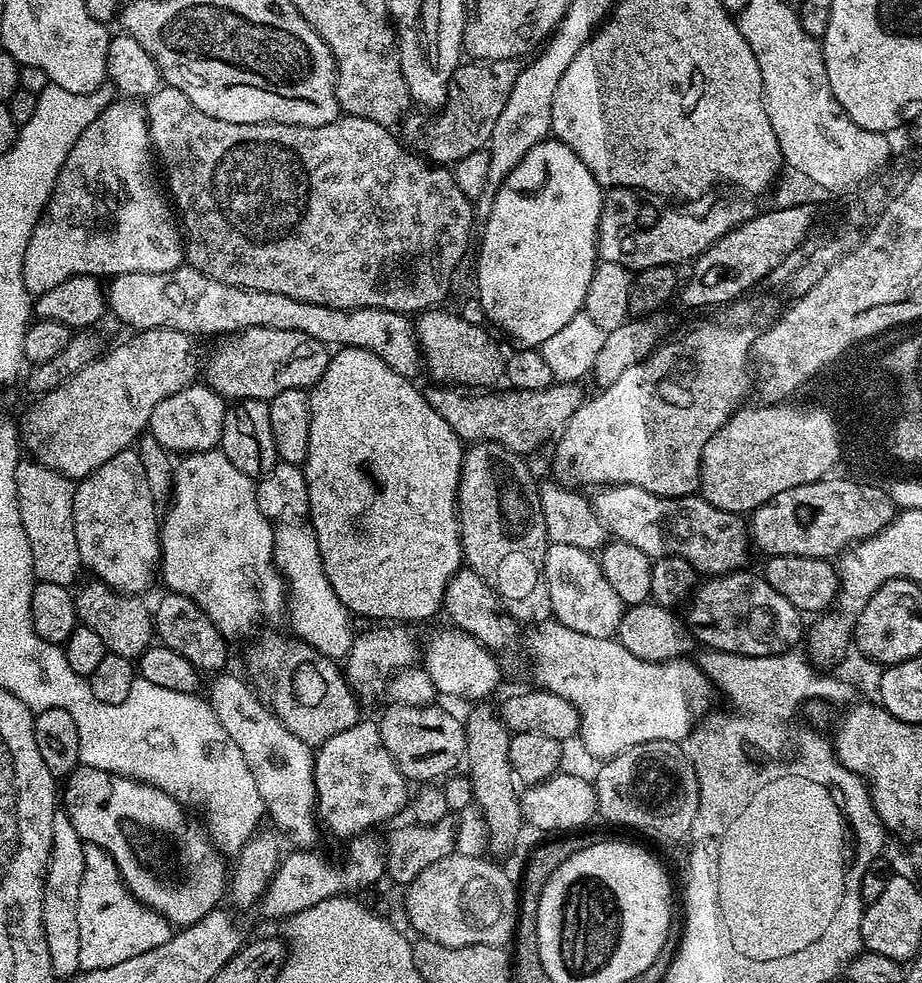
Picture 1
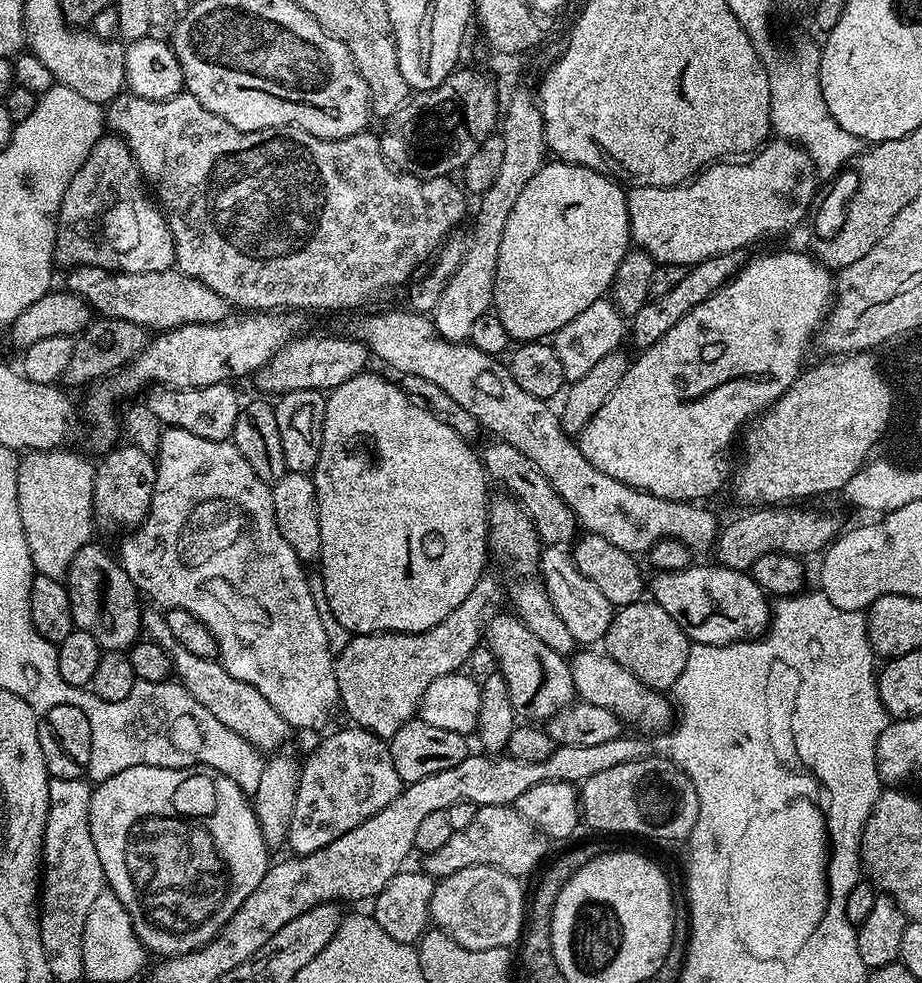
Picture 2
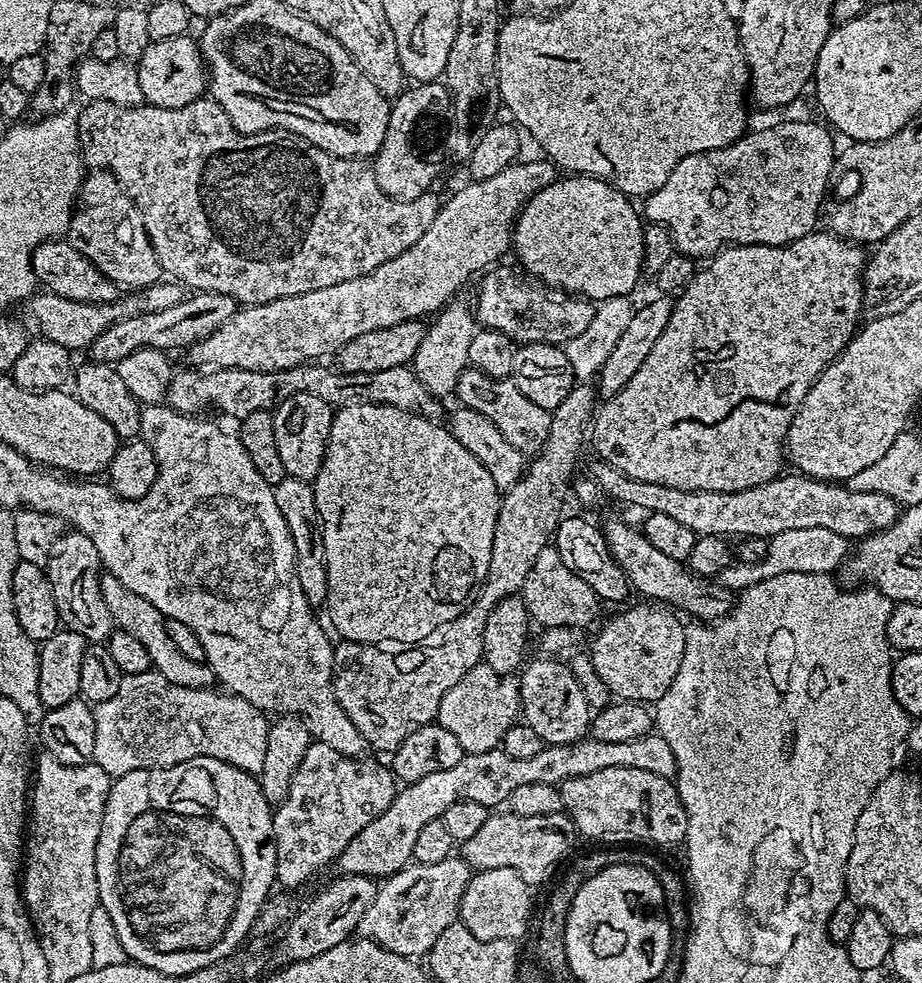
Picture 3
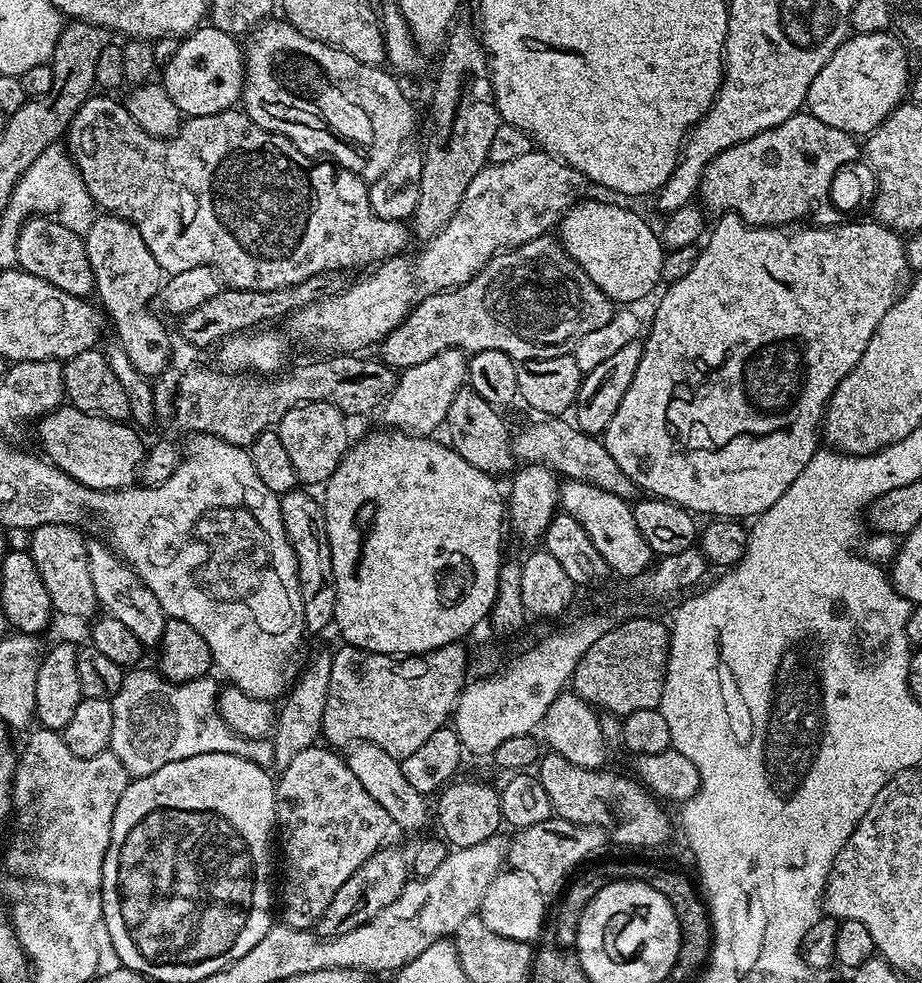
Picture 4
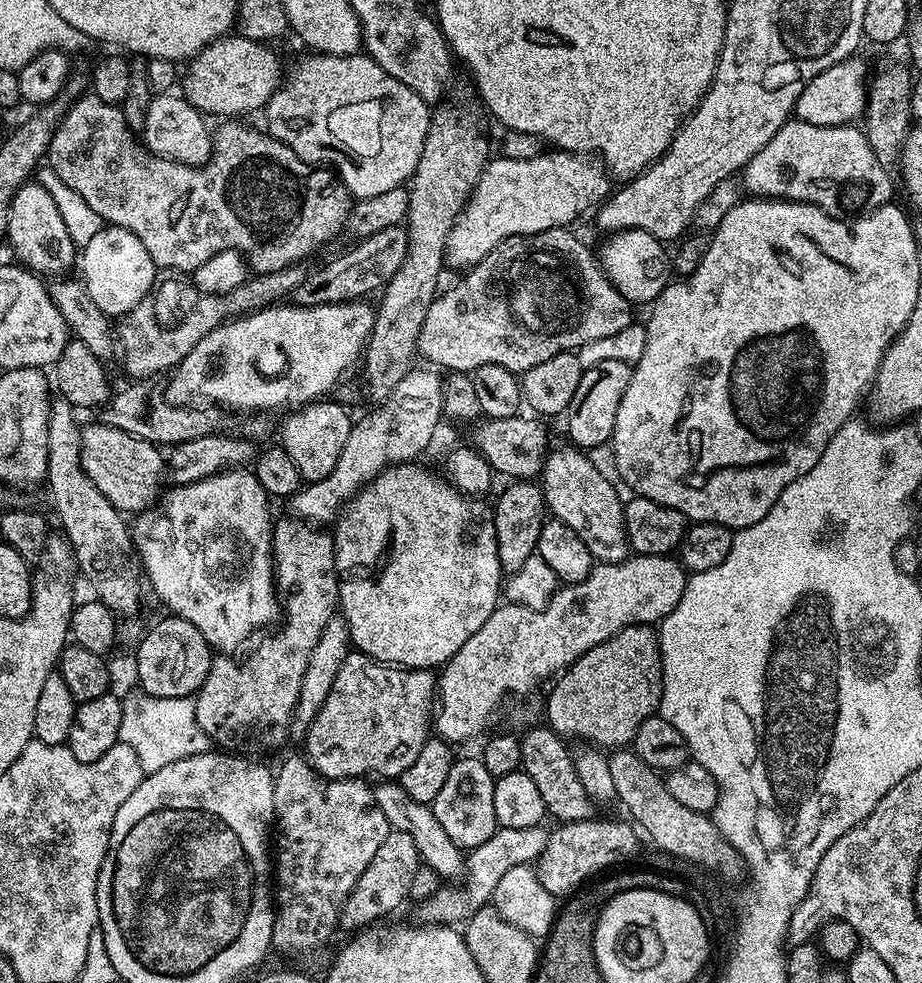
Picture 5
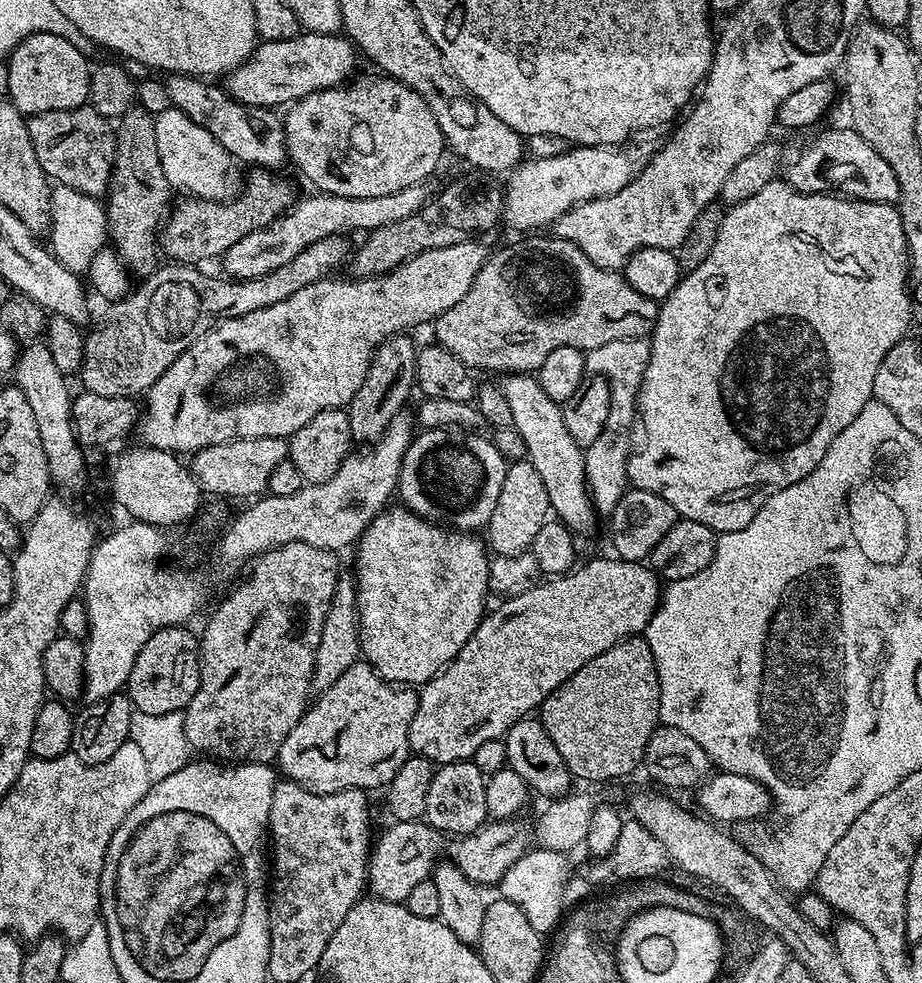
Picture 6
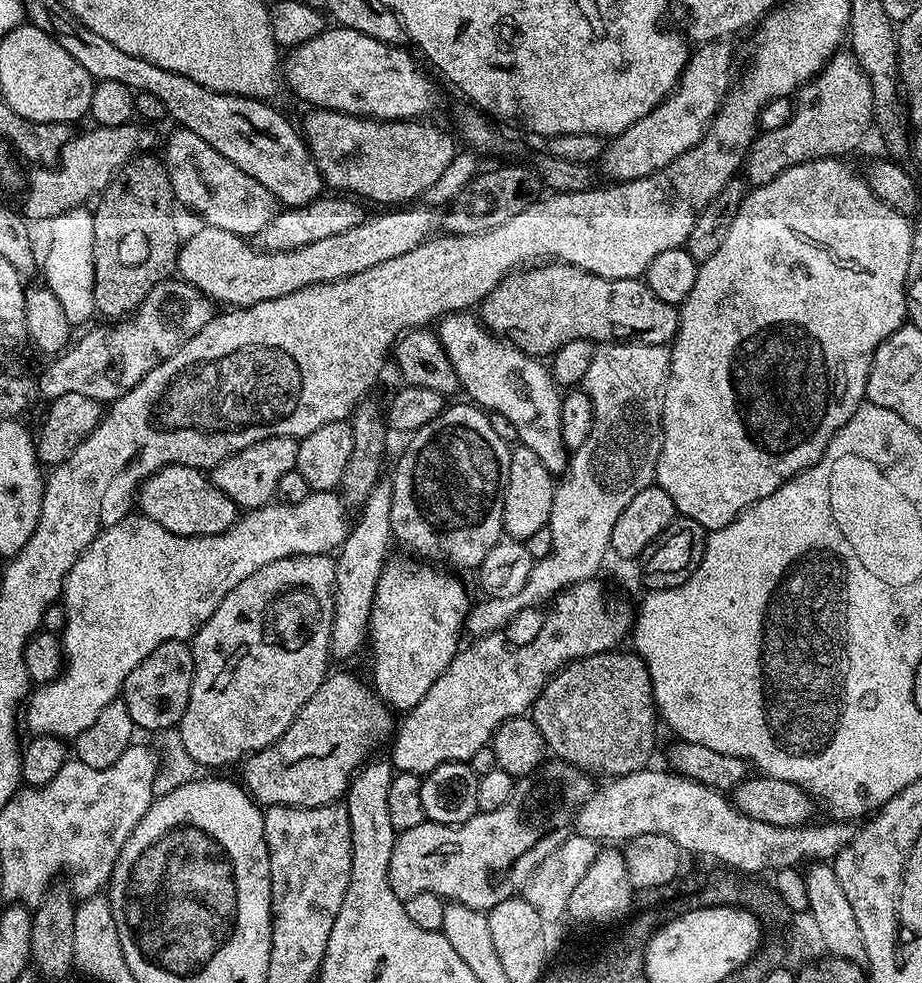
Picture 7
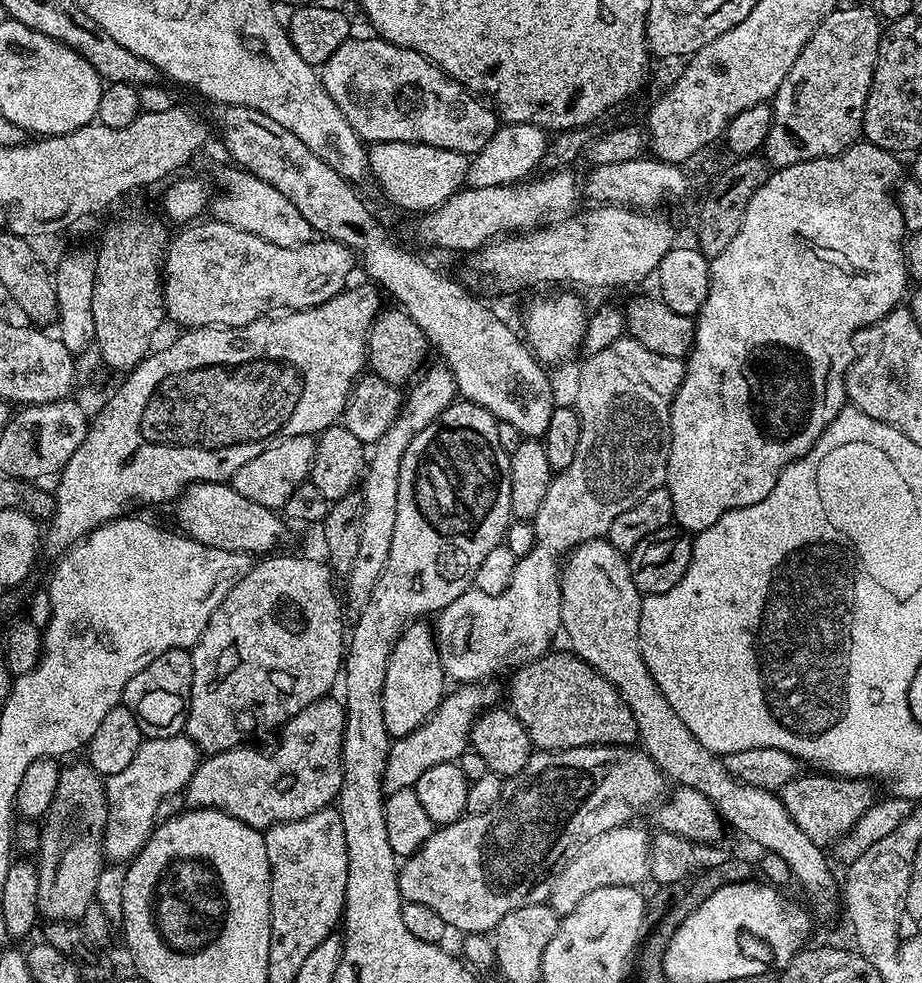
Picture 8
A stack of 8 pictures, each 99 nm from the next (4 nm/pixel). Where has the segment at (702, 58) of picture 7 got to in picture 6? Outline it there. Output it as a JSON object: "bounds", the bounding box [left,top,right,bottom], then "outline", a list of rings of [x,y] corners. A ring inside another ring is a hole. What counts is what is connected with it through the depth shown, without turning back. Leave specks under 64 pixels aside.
{"bounds":[503,144,653,230],"outline":[[[599,144],[597,148],[587,146],[574,146],[568,151],[552,158],[528,158],[521,162],[517,168],[513,168],[506,180],[506,199],[504,201],[503,223],[512,228],[536,228],[532,230],[544,230],[547,226],[555,225],[562,214],[566,214],[574,206],[582,202],[590,202],[594,198],[610,198],[610,194],[618,194],[622,186],[634,182],[638,174],[648,165],[652,158],[653,149],[644,144]]]}

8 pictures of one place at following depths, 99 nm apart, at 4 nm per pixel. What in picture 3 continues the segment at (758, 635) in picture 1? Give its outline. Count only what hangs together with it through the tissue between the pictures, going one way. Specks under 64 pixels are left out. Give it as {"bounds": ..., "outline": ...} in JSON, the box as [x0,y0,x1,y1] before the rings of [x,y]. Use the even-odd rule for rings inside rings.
{"bounds":[602,520,734,622],"outline":[[[608,520],[602,524],[602,531],[615,562],[620,565],[631,584],[631,591],[641,592],[645,601],[659,602],[681,613],[689,612],[696,616],[692,618],[700,622],[715,622],[732,611],[734,596],[731,591],[720,587],[711,579],[694,576],[681,561],[662,554],[662,550],[655,546],[650,546],[639,527],[631,528],[624,520]]]}

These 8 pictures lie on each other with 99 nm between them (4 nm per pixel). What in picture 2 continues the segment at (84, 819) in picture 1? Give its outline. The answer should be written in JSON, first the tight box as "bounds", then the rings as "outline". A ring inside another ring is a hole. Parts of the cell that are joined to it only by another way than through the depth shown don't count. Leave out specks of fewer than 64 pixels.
{"bounds":[88,766,270,958],"outline":[[[130,766],[118,774],[105,776],[92,789],[88,821],[90,822],[90,838],[94,838],[94,850],[98,850],[98,862],[102,862],[107,887],[122,902],[122,906],[126,906],[134,930],[145,948],[149,953],[156,955],[157,952],[157,957],[160,958],[181,956],[209,944],[228,925],[232,915],[242,906],[242,902],[250,898],[250,894],[254,894],[254,890],[260,885],[270,867],[270,859],[268,860],[270,849],[262,838],[262,830],[258,826],[258,818],[252,809],[249,793],[241,790],[229,776],[213,768]]]}

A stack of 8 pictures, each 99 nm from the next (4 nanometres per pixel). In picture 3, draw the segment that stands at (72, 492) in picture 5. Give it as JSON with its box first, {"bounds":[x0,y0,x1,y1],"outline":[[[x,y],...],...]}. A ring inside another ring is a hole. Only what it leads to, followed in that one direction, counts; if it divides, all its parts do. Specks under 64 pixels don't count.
{"bounds":[100,574,217,688],"outline":[[[107,574],[101,575],[100,585],[102,596],[106,598],[106,604],[110,606],[113,621],[118,625],[119,631],[126,634],[134,634],[142,646],[146,646],[146,654],[150,654],[152,668],[166,678],[166,682],[174,682],[174,686],[186,686],[187,688],[210,688],[217,683],[216,675],[212,673],[212,667],[194,658],[186,658],[182,650],[178,650],[174,638],[170,638],[166,617],[160,613],[158,606],[146,602],[146,598],[134,594],[134,590],[126,590],[118,578]]]}

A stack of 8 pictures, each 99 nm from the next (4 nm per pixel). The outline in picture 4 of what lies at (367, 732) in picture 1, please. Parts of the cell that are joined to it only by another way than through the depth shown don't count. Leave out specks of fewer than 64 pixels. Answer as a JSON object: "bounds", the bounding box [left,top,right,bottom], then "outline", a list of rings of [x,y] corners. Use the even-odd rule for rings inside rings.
{"bounds":[276,747,393,930],"outline":[[[320,747],[302,750],[302,754],[296,755],[294,762],[283,768],[276,780],[276,828],[278,844],[280,840],[280,848],[284,851],[284,889],[278,892],[278,916],[286,926],[309,930],[315,929],[342,882],[346,882],[358,866],[382,847],[387,841],[384,839],[388,836],[388,828],[393,827],[390,814],[386,814],[386,810],[366,794],[362,782],[354,778],[354,770],[350,770],[347,759],[331,747]]]}

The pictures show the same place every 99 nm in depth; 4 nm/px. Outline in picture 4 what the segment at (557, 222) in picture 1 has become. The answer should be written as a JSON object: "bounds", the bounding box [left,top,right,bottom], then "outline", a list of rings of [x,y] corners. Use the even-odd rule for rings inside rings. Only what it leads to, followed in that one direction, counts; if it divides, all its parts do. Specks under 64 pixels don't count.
{"bounds":[558,198,666,306],"outline":[[[585,198],[564,213],[558,225],[558,239],[564,251],[590,274],[590,282],[602,290],[617,305],[636,306],[639,300],[644,300],[652,291],[657,291],[656,284],[661,283],[662,262],[666,251],[655,227],[651,228],[642,217],[620,204],[607,204],[604,200]]]}

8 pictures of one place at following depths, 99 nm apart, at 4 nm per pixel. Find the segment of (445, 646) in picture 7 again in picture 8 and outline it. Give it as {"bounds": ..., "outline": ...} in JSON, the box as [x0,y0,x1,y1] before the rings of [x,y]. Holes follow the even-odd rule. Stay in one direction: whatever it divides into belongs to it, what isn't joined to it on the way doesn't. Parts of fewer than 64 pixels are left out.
{"bounds":[382,622,446,737],"outline":[[[412,622],[401,632],[392,646],[390,662],[386,666],[386,686],[382,686],[382,714],[386,722],[386,730],[389,737],[408,736],[414,730],[418,730],[420,724],[425,724],[434,714],[434,710],[446,695],[446,677],[444,667],[440,661],[440,655],[436,649],[436,637],[434,628],[428,622]]]}

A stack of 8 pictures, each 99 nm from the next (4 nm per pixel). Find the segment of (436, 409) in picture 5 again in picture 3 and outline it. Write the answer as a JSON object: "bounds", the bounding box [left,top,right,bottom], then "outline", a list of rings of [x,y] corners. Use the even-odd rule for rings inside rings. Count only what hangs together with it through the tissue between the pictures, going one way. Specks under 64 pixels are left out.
{"bounds":[411,298,478,398],"outline":[[[460,298],[453,299],[435,313],[434,319],[427,325],[422,346],[418,346],[418,354],[412,359],[411,368],[416,376],[438,398],[451,397],[456,390],[458,378],[469,367],[470,342],[478,330],[478,321],[473,305],[463,304]]]}

